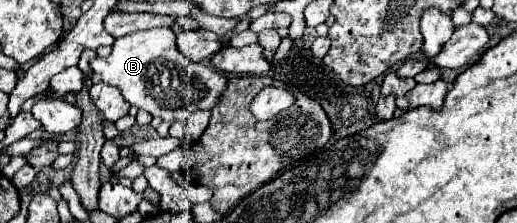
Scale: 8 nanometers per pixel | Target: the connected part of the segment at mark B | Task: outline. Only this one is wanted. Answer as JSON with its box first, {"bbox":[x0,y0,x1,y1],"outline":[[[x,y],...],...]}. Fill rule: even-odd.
{"bbox":[90,27,228,121],"outline":[[[168,27],[134,31],[130,35],[118,37],[110,55],[94,57],[90,67],[102,83],[120,89],[122,97],[130,105],[148,111],[152,117],[162,117],[164,121],[184,121],[186,115],[196,109],[212,109],[228,83],[222,73],[186,59],[186,55],[178,51],[176,33]]]}

